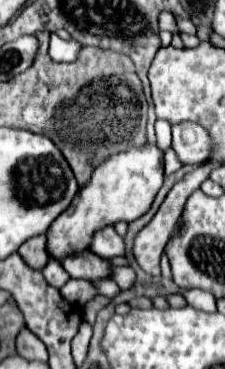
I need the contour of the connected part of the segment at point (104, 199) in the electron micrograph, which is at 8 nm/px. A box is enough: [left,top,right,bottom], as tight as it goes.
[47,144,163,258]

